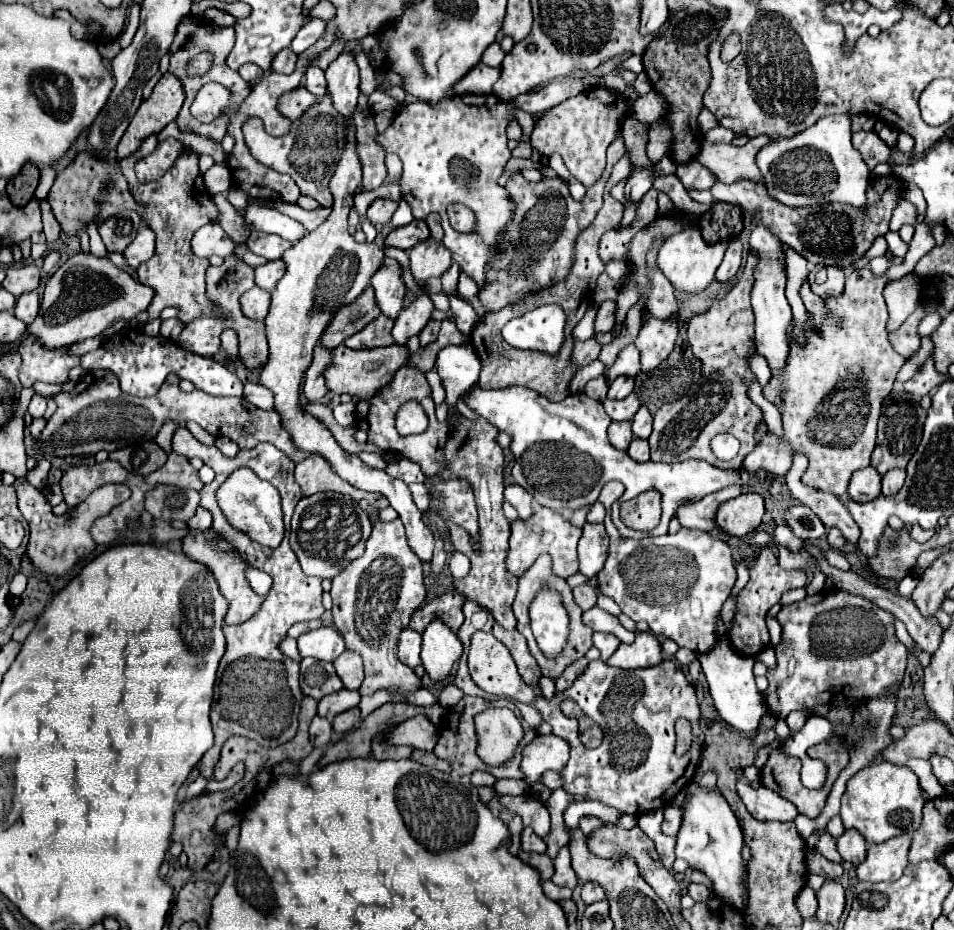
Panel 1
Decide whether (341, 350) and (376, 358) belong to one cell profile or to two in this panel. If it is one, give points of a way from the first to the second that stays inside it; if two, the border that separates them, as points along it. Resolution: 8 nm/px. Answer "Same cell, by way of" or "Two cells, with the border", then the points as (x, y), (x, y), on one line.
Same cell, by way of (337, 357), (348, 362)

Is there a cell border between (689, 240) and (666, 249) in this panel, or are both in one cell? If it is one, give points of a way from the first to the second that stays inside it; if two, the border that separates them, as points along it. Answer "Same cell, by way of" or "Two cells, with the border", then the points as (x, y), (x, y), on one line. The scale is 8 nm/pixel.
Same cell, by way of (677, 244)

